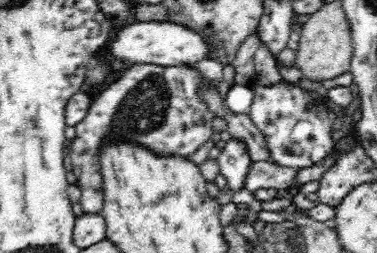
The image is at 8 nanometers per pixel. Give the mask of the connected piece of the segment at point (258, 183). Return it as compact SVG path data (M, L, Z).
M270 161L253 162L246 175L245 188L249 191L274 188L279 194L291 194L296 189L295 178L300 169L277 166Z

